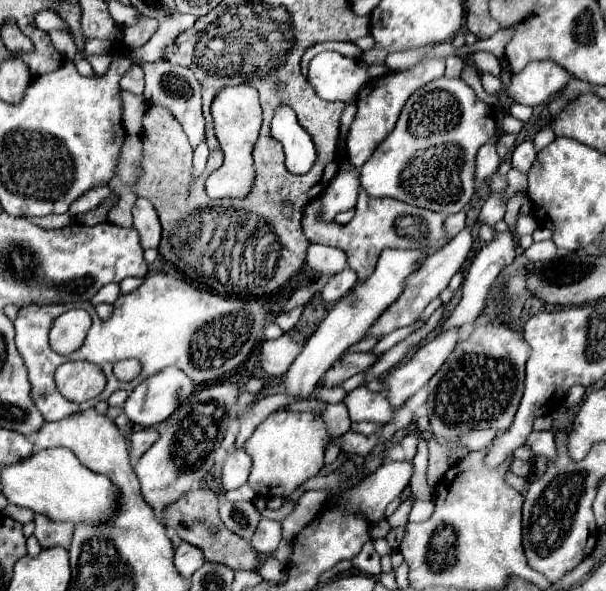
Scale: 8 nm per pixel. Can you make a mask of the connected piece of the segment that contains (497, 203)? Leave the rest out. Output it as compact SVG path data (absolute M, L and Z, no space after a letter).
M491 195L491 197L485 201L485 205L483 205L481 213L479 213L479 221L485 223L485 225L491 225L491 227L495 229L495 223L501 221L503 215L505 215L503 197L501 197L501 195Z

